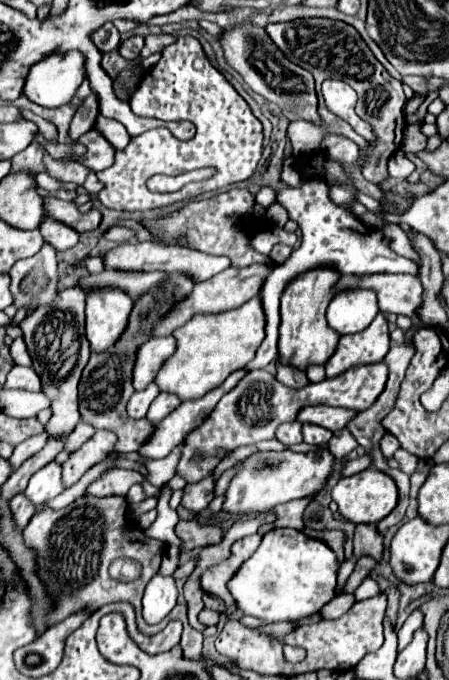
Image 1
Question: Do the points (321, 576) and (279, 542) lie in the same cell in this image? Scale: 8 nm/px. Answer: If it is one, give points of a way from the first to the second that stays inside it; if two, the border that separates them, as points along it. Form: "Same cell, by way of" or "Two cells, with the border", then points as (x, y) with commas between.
Same cell, by way of (301, 574)

